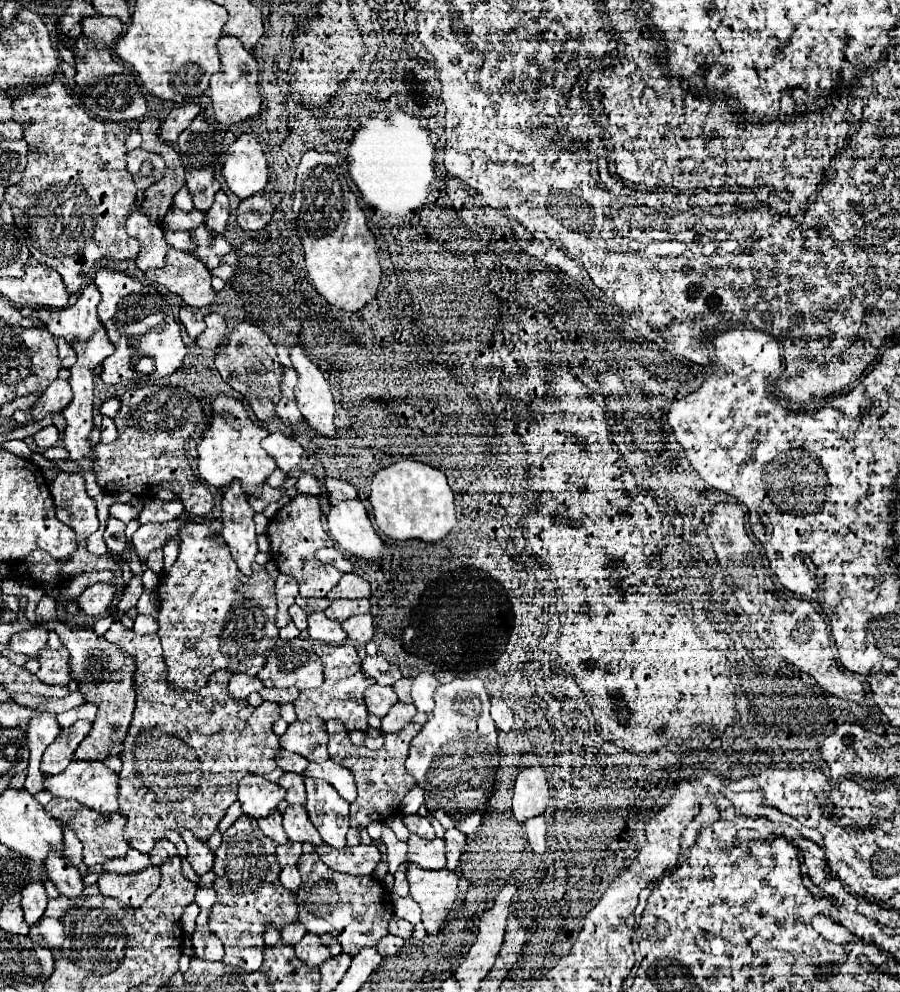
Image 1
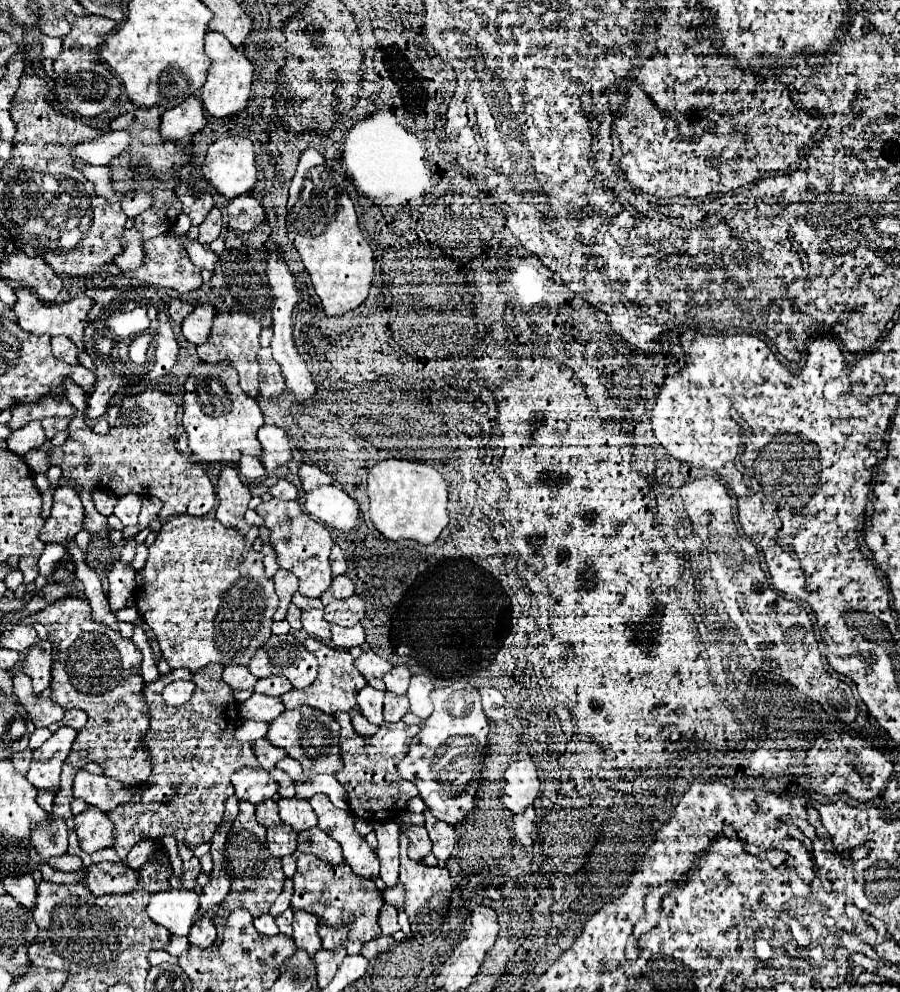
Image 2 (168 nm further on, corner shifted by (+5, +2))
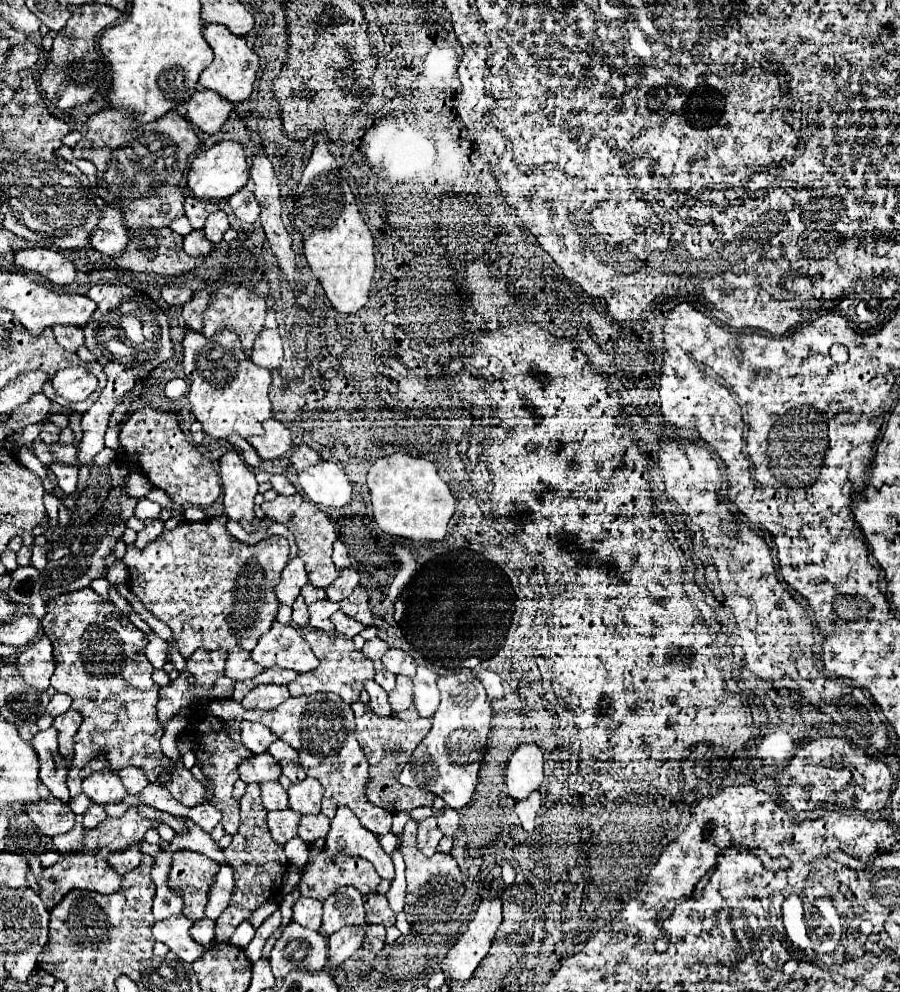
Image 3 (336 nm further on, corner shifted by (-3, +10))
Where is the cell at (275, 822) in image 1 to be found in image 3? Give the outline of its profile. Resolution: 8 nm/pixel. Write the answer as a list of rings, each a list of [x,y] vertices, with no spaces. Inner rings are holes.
[[[277,781],[263,783],[261,795],[263,795],[263,805],[267,811],[287,809],[287,791],[281,787],[281,783],[277,783]]]

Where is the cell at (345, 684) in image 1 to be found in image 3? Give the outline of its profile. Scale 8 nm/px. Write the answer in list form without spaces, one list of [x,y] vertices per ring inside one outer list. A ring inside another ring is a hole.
[[[309,631],[305,635],[307,643],[311,645],[313,653],[319,657],[321,665],[313,671],[313,673],[305,673],[305,675],[299,675],[295,681],[291,681],[287,687],[289,687],[289,693],[293,697],[297,695],[311,695],[311,693],[337,693],[345,703],[353,703],[359,699],[359,693],[363,689],[363,681],[365,679],[373,679],[375,675],[375,669],[373,669],[373,663],[371,659],[367,659],[361,651],[355,649],[353,641],[349,637],[341,637],[337,633],[325,633],[325,631]]]

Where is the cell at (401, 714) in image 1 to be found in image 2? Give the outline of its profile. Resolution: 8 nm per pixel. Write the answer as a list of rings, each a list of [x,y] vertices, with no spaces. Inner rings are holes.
[[[385,691],[385,721],[387,723],[397,723],[405,713],[409,713],[409,699],[405,695],[395,695],[391,691]]]

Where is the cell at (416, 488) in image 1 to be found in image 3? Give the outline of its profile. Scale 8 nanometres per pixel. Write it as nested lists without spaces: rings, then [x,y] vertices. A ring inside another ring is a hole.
[[[395,451],[387,457],[377,459],[367,473],[367,487],[371,493],[375,521],[385,533],[405,537],[411,541],[441,541],[447,535],[449,519],[455,513],[455,497],[453,497],[449,485],[437,473],[437,467],[431,461],[427,461],[425,457],[413,457],[409,453]]]

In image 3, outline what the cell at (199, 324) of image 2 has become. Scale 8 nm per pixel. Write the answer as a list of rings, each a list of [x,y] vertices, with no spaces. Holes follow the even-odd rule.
[[[195,291],[193,299],[183,305],[183,317],[189,329],[201,333],[203,331],[203,311],[205,305],[209,305],[209,293],[207,291]]]

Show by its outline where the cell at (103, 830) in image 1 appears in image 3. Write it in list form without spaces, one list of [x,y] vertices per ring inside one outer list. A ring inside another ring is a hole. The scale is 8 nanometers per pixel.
[[[93,803],[93,805],[85,811],[85,815],[83,815],[83,827],[85,827],[85,829],[95,829],[105,817],[107,817],[107,815],[105,815],[103,805]]]

